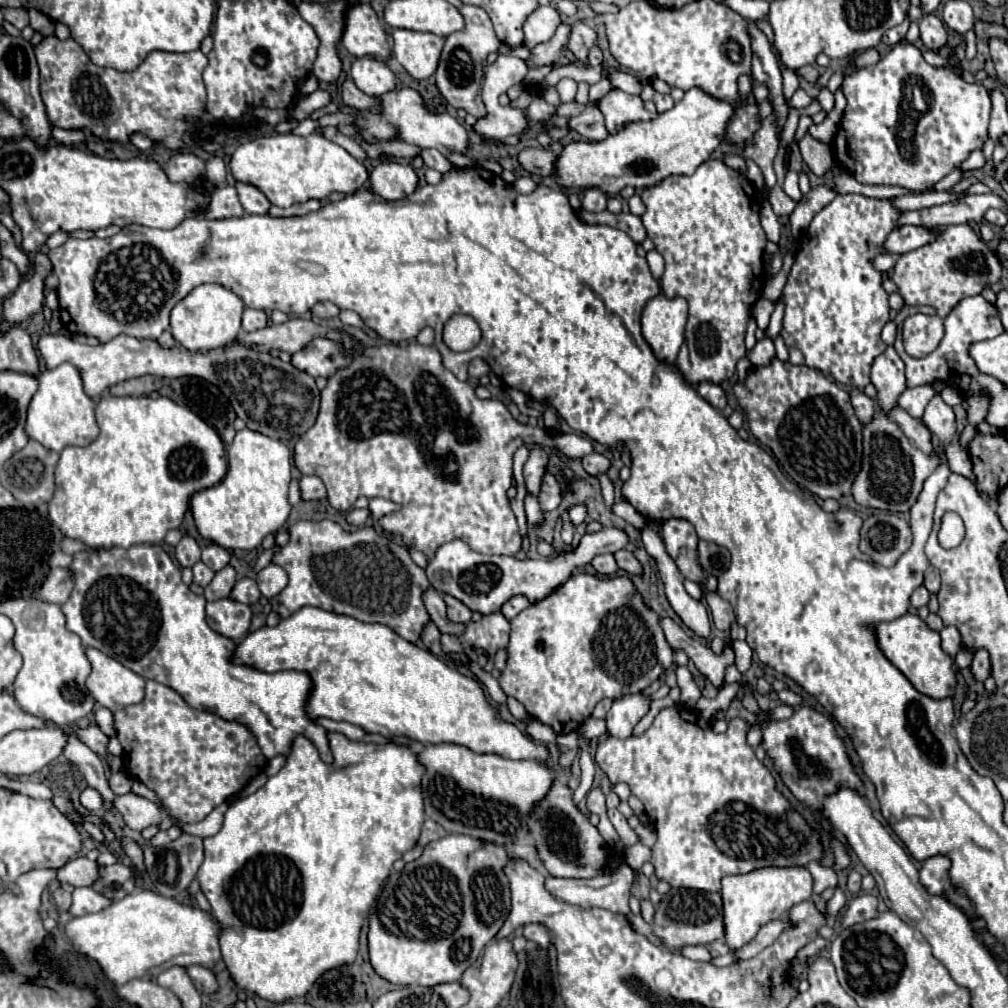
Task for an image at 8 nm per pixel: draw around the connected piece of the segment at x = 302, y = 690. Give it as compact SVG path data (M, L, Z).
M134 545L128 549L114 547L100 553L76 553L68 569L74 573L76 585L70 599L62 605L62 611L66 615L66 627L72 633L80 635L84 647L102 651L104 655L120 661L144 679L154 679L162 685L172 687L184 697L190 707L198 711L210 711L218 713L224 719L242 721L256 735L258 745L268 759L280 753L286 755L292 747L294 737L304 733L316 745L320 757L326 763L332 761L326 729L314 725L304 715L304 703L312 687L310 677L300 671L262 673L246 665L232 665L230 655L236 647L234 641L210 629L204 615L206 599L192 593L182 583L180 569L172 563L168 553L160 545Z

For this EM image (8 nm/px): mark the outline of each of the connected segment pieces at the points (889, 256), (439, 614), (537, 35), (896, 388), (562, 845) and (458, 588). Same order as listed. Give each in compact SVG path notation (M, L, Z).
M882 253L874 259L874 267L876 269L882 269L882 271L888 271L896 265L896 261L900 259L900 255L894 255L894 253Z
M428 589L424 593L424 605L430 613L430 619L432 623L440 629L440 633L448 633L448 635L464 635L466 631L466 625L464 623L452 623L448 617L446 617L446 603L442 601L442 597L434 591L434 589Z
M548 5L548 7L538 7L524 25L524 33L526 33L526 47L534 47L538 43L548 41L556 27L560 25L560 13L556 7Z
M888 347L872 365L872 385L878 393L878 407L888 413L898 407L898 397L906 389L904 361L898 357L894 347Z
M554 781L546 801L540 801L534 807L534 813L528 821L530 833L536 839L536 847L544 869L554 877L574 877L574 879L590 879L602 873L602 865L606 863L606 841L600 837L598 829L590 825L588 817L578 811L572 803L572 791L562 781Z
M602 527L598 533L586 533L572 551L562 551L552 557L540 559L516 559L508 555L484 555L474 551L464 541L456 539L442 545L434 557L428 559L426 575L430 585L440 591L462 601L470 611L478 611L482 615L490 615L500 611L500 607L514 595L528 597L530 603L548 597L554 589L564 585L574 569L582 569L600 553L614 553L628 545L628 535L620 527Z

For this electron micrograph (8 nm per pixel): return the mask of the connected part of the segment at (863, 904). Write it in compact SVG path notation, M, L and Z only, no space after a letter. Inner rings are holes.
M860 895L860 897L854 897L848 907L846 907L846 913L842 917L842 927L850 927L854 923L860 923L860 921L866 921L866 919L872 919L878 915L878 899L874 895Z

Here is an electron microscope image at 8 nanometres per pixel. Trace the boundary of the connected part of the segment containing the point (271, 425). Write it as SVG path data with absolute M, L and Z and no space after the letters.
M42 333L36 349L46 369L54 369L64 361L72 363L82 375L84 393L92 399L96 399L104 389L140 375L202 377L220 387L220 391L230 399L236 415L246 423L248 429L286 443L294 437L300 437L314 425L320 407L320 391L310 375L294 369L290 363L270 357L268 353L242 349L242 345L228 345L208 353L192 353L180 345L168 351L160 349L156 341L138 341L134 337L118 335L104 345L90 347L84 335L73 334L68 337L62 333Z

